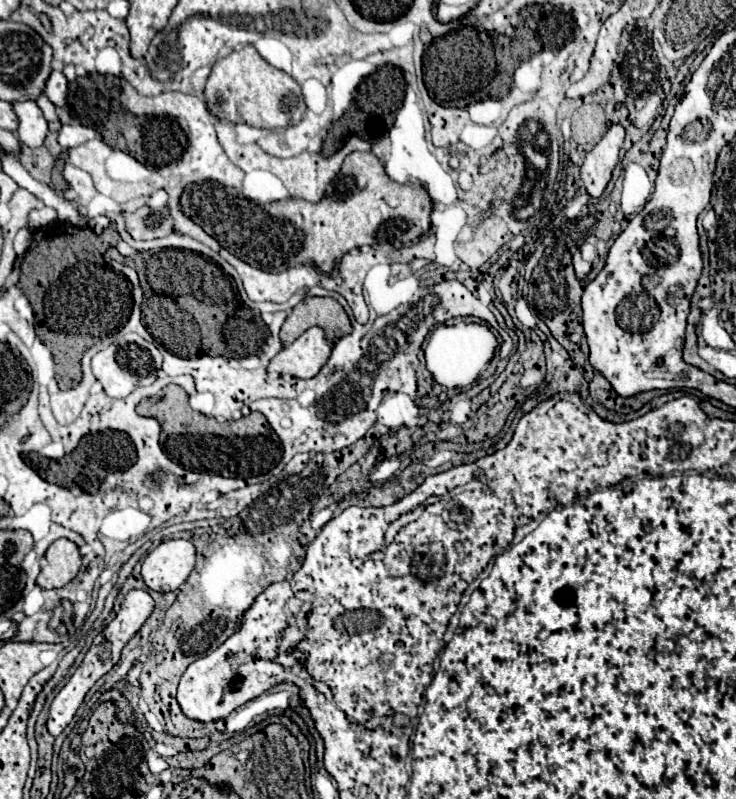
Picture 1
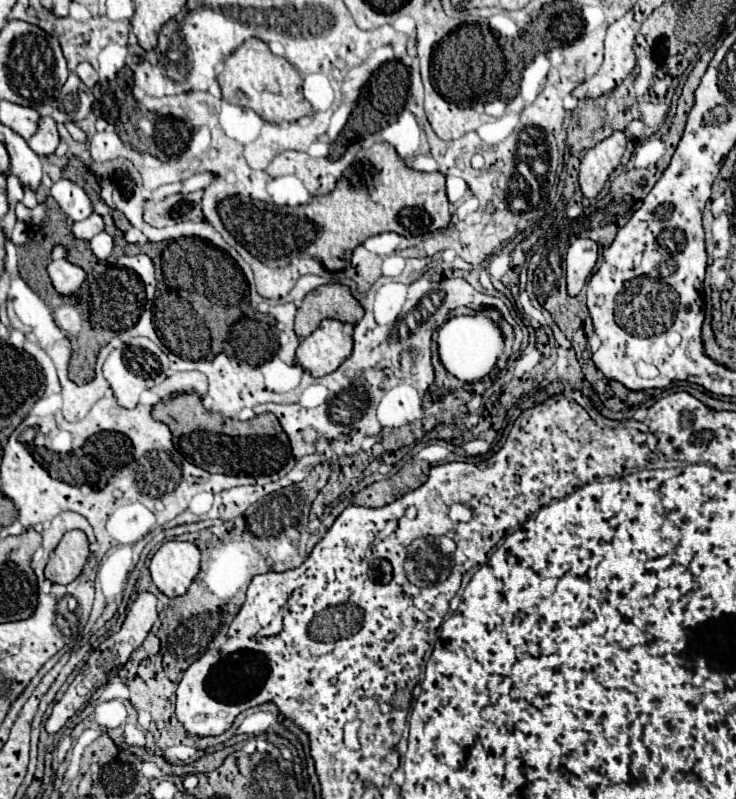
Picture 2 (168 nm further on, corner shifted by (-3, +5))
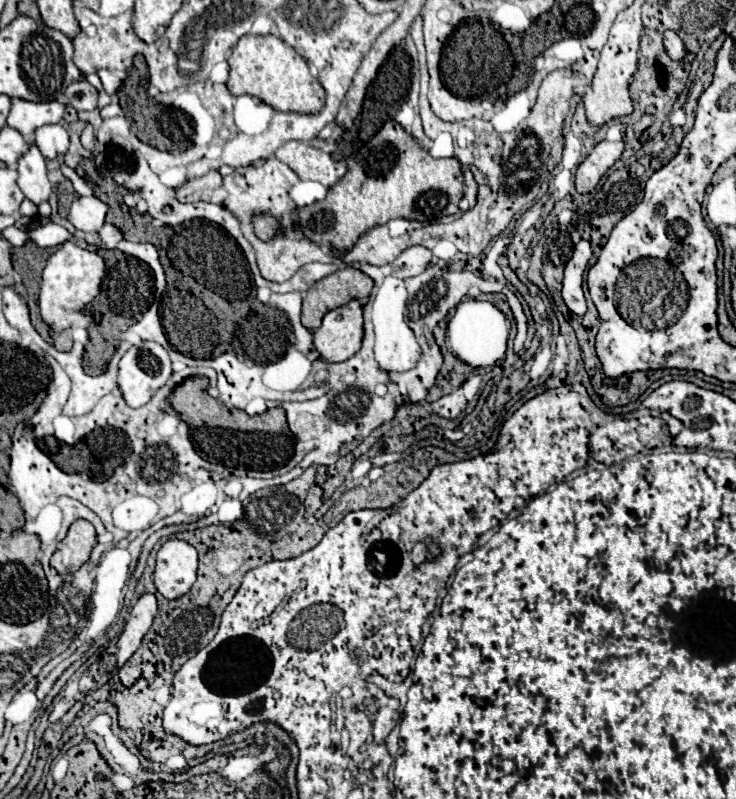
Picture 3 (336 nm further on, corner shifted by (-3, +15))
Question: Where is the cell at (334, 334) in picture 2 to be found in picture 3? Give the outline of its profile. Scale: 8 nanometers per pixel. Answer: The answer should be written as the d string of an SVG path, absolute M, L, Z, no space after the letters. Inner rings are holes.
M353 298L349 304L335 308L325 314L321 328L313 332L313 346L327 362L343 362L351 358L355 352L359 352L363 340L363 306L357 298Z

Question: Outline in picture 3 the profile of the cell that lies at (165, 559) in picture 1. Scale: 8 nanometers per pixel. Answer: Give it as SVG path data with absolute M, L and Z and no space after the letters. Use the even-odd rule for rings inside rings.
M167 540L157 552L155 586L167 600L181 598L195 582L197 550L183 540Z

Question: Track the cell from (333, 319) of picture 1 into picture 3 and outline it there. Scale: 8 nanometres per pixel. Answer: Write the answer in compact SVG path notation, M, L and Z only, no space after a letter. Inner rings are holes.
M351 266L319 280L307 290L303 298L303 326L309 330L319 328L321 318L329 310L347 304L351 298L359 298L361 302L365 302L369 298L371 288L373 280Z

